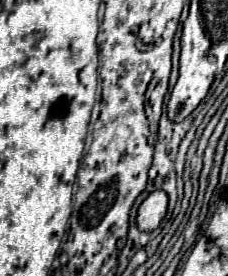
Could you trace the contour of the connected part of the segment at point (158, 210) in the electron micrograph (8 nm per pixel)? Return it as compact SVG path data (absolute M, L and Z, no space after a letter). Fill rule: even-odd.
M151 191L137 209L137 227L141 231L157 229L165 213L167 213L167 193Z

